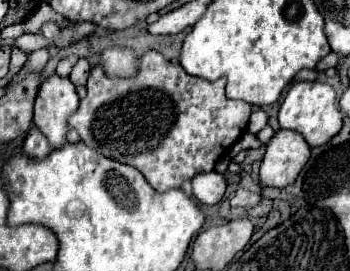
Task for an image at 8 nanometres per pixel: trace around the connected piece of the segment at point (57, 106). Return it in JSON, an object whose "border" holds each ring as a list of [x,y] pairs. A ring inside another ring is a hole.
{"border":[[[57,74],[49,76],[35,100],[35,126],[45,134],[53,150],[67,144],[69,124],[67,120],[79,108],[79,96],[69,78]]]}

